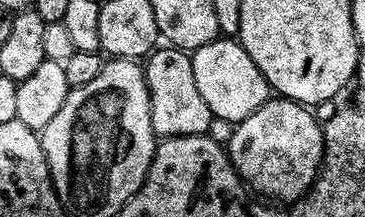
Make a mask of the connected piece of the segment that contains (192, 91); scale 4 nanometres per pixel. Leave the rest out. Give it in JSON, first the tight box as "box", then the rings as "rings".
{"box":[144,45,215,139],"rings":[[[163,45],[145,59],[144,69],[150,89],[152,128],[159,139],[211,133],[210,122],[213,123],[215,117],[208,104],[204,104],[204,96],[196,89],[196,75],[192,72],[192,60],[187,51]]]}

